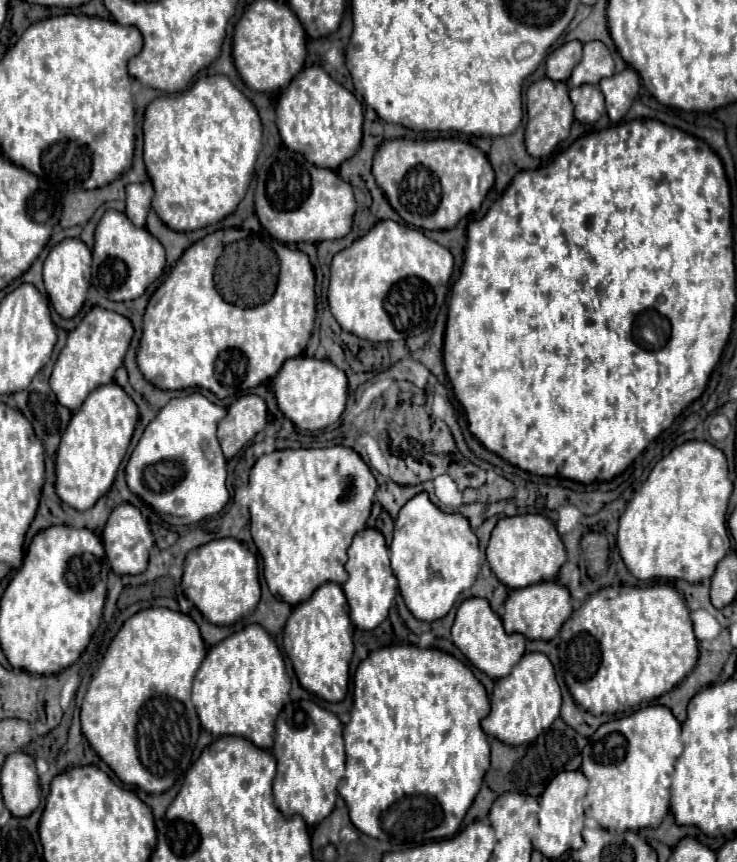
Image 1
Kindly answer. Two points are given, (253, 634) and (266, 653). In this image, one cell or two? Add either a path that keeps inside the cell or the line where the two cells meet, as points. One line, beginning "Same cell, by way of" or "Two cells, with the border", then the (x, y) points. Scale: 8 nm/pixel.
Same cell, by way of (263, 642)

